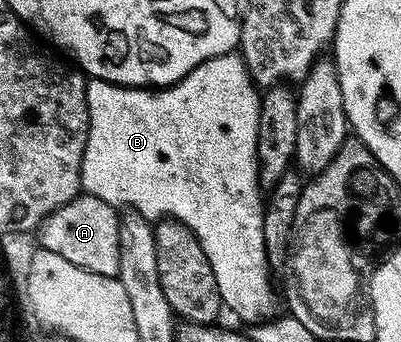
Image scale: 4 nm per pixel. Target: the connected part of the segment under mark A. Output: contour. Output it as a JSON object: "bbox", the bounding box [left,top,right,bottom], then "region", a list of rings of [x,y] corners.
{"bbox":[39,194,121,277],"region":[[[81,194],[66,202],[58,210],[54,210],[39,226],[40,248],[50,250],[66,262],[74,262],[74,266],[82,266],[82,270],[90,270],[90,274],[119,277],[118,230],[121,213],[113,205],[102,202],[102,198]]]}

